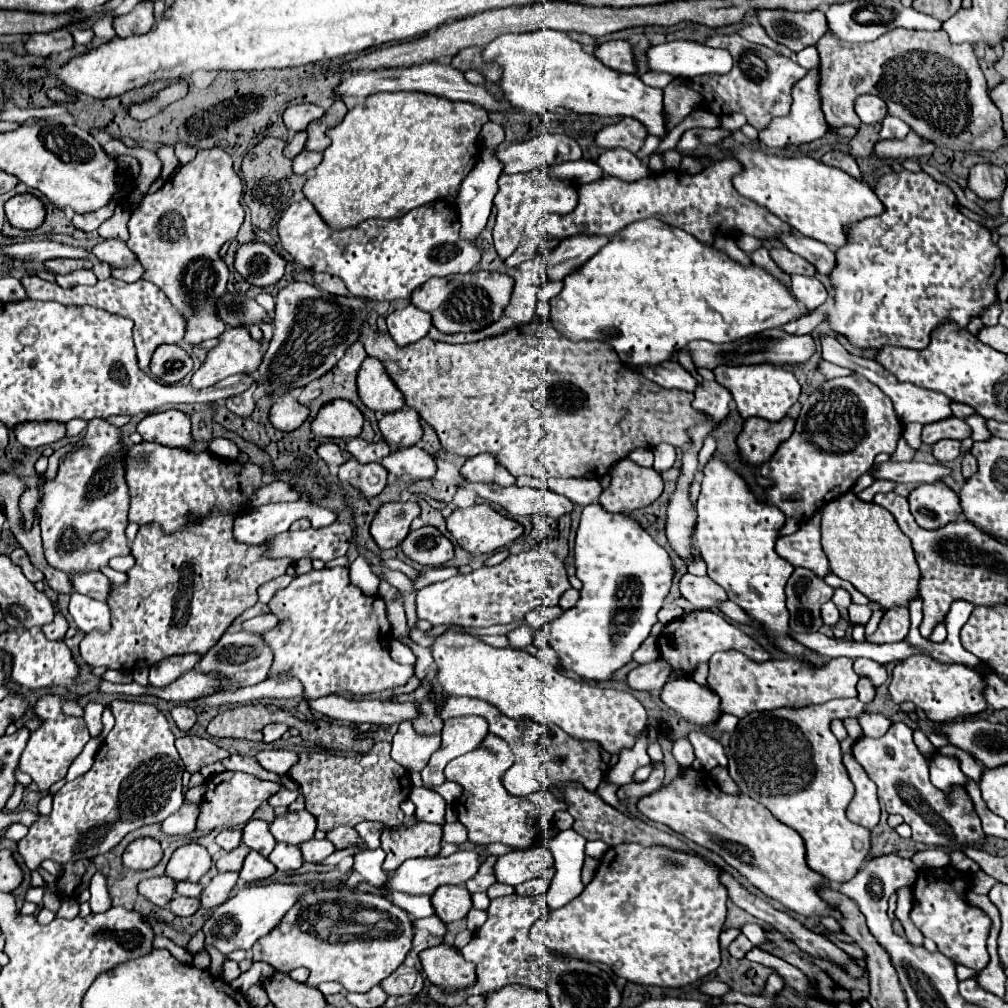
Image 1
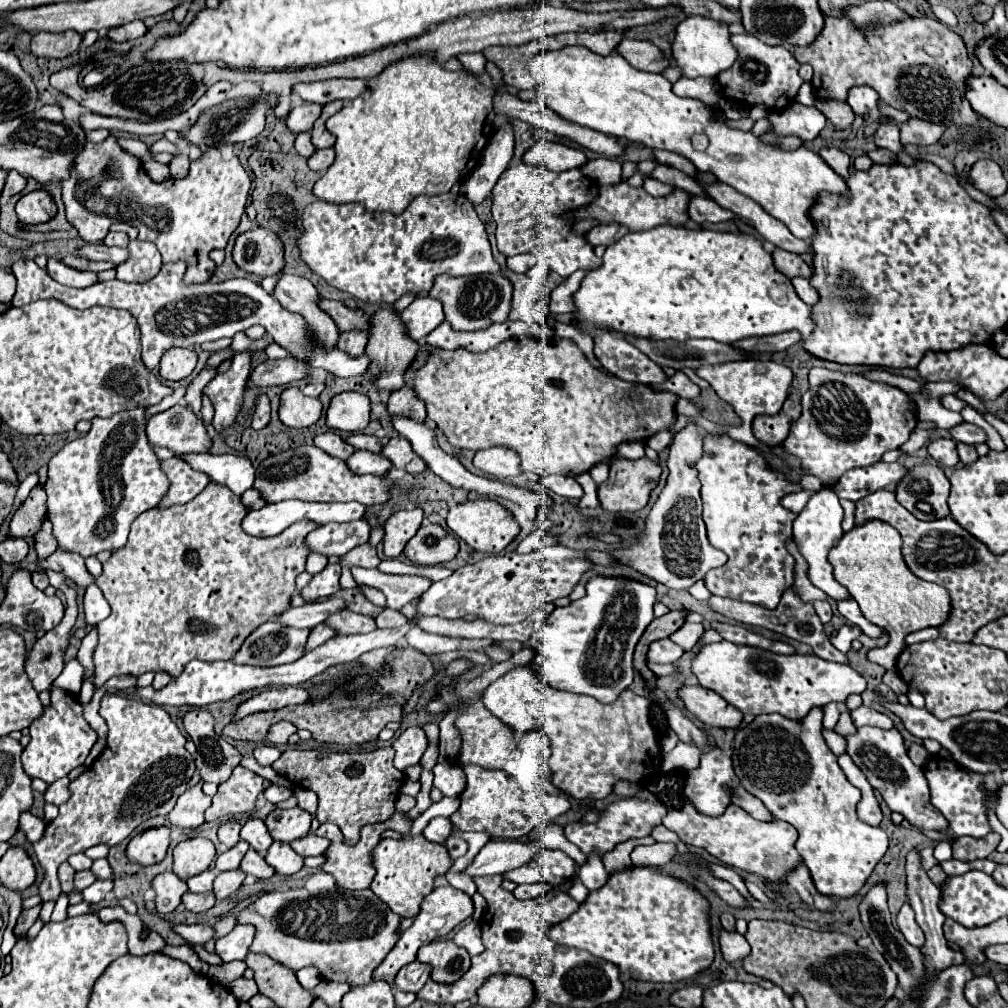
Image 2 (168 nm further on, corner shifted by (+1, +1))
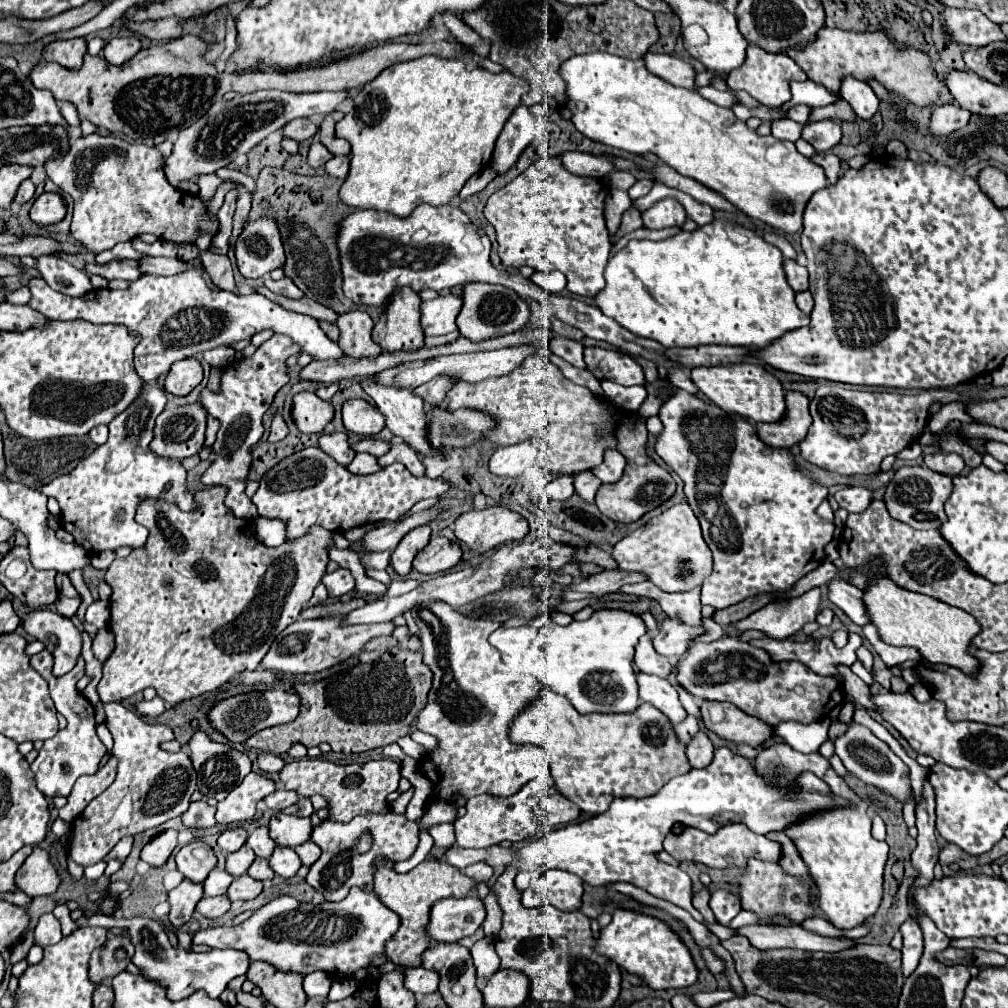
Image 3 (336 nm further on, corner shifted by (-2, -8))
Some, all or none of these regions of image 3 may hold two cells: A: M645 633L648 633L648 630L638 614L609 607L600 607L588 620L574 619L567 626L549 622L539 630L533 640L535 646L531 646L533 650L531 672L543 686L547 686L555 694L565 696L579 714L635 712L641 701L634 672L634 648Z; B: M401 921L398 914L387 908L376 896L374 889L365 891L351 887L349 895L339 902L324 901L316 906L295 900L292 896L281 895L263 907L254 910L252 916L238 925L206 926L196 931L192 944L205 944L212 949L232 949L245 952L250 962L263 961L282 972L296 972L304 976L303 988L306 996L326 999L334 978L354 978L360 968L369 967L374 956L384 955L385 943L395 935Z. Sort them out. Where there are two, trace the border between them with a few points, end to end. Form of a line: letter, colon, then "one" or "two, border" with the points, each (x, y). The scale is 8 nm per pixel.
A: one
B: two, border (304, 977), (317, 969), (326, 971), (334, 977)

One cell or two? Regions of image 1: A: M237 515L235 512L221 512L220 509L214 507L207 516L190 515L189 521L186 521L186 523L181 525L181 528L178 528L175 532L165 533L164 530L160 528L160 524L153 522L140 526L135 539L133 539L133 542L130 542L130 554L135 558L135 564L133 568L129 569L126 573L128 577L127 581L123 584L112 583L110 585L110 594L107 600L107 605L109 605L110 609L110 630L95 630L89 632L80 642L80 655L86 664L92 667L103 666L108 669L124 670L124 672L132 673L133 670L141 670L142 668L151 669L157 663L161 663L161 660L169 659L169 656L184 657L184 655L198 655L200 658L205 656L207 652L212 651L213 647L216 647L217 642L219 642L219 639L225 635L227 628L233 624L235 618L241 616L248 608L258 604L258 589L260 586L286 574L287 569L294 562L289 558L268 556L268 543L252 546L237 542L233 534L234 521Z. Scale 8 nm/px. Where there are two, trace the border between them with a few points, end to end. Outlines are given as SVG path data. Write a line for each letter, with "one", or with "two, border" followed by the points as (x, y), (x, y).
A: one

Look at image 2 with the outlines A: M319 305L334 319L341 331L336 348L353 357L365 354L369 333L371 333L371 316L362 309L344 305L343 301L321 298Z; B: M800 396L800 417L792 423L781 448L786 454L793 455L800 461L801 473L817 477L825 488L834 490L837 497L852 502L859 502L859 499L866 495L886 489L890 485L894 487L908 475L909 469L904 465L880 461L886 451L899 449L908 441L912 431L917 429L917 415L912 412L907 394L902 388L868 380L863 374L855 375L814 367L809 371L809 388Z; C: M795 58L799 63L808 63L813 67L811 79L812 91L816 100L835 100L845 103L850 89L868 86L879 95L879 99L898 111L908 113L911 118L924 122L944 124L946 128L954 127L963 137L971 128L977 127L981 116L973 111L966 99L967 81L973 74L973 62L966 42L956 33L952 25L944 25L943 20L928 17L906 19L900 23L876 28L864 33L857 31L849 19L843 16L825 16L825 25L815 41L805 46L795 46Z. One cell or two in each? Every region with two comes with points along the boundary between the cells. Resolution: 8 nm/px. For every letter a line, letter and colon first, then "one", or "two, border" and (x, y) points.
A: two, border (341, 332), (358, 329), (368, 334)
B: two, border (879, 461), (877, 460), (872, 464), (848, 470), (831, 488)
C: one

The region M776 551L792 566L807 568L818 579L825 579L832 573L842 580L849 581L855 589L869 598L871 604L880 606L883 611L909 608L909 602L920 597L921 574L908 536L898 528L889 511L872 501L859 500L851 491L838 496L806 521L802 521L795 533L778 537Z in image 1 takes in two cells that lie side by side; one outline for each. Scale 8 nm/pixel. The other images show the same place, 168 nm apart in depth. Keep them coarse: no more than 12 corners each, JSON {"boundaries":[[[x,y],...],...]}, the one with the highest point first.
{"boundaries":[[[851,491],[825,504],[830,573],[883,611],[920,597],[912,543]],[[822,511],[778,537],[776,551],[818,579],[830,575],[821,544]]]}

